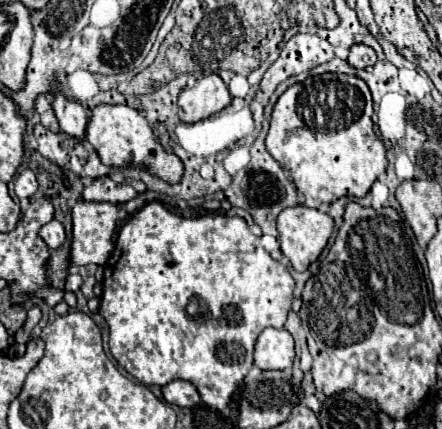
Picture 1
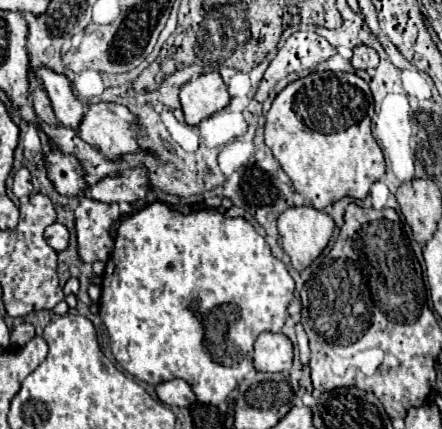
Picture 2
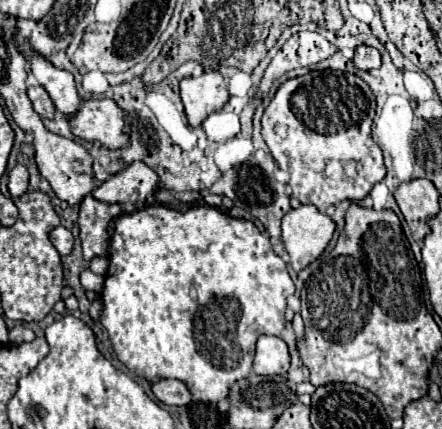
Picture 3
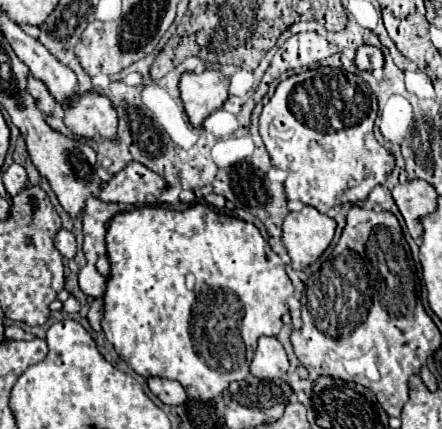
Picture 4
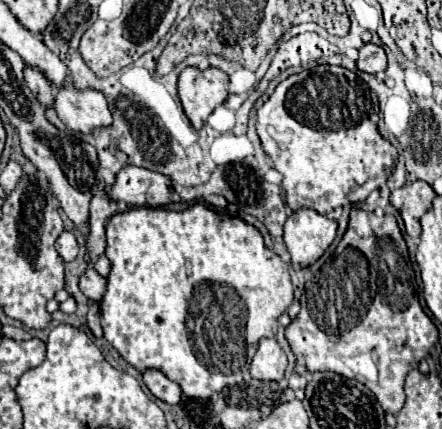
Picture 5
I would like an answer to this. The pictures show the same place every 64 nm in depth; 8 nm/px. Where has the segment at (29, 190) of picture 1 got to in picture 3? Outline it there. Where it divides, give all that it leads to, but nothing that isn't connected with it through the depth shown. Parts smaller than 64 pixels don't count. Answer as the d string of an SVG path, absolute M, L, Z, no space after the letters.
M16 164L10 174L8 174L8 190L12 194L12 198L22 196L28 190L28 170L20 164Z

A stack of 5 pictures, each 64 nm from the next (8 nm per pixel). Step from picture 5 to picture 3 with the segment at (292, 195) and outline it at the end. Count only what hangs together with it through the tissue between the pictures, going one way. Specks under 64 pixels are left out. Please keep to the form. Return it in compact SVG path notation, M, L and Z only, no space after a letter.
M340 70L308 72L286 80L262 116L262 138L268 144L274 160L290 174L292 196L302 204L314 204L320 212L342 200L364 200L374 184L386 176L386 166L380 146L372 140L370 128L376 110L376 100L370 86L356 74Z

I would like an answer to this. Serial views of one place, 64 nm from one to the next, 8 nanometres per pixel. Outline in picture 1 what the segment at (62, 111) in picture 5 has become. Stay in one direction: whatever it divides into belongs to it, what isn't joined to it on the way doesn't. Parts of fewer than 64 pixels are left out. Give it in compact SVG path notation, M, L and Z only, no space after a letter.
M100 104L90 110L90 122L86 130L86 140L94 146L98 152L102 164L106 166L118 166L118 168L130 168L142 164L148 172L162 178L168 184L180 182L184 174L184 164L176 154L170 154L162 148L162 144L156 140L148 120L130 106L108 106Z

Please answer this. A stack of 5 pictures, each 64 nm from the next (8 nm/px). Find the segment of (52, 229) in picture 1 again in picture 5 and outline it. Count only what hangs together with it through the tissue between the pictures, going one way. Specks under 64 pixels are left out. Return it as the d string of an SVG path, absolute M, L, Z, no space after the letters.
M62 232L56 240L56 252L62 258L76 258L78 256L78 244L76 244L76 236L72 232Z

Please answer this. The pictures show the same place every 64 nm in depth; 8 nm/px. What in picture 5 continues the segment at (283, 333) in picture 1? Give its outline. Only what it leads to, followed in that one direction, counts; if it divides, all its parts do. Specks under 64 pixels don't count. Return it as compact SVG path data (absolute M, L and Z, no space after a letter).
M262 338L256 350L256 356L250 364L252 378L258 380L282 380L288 360L276 338Z

